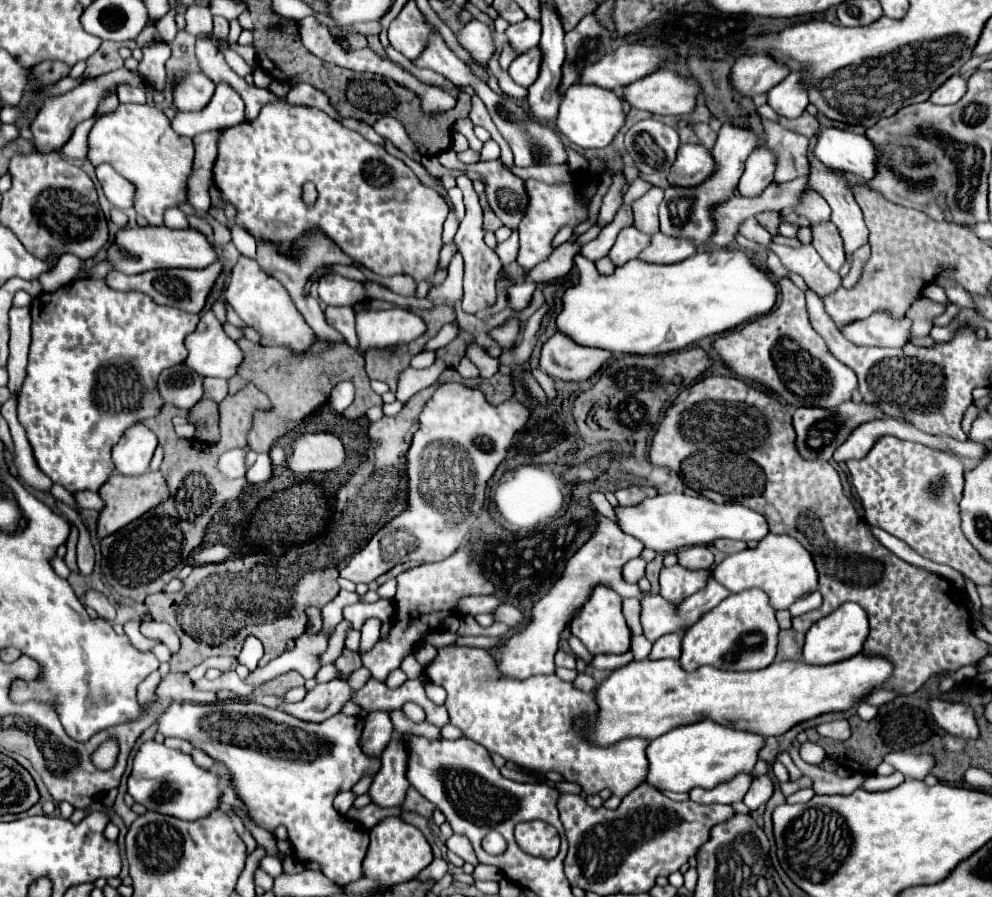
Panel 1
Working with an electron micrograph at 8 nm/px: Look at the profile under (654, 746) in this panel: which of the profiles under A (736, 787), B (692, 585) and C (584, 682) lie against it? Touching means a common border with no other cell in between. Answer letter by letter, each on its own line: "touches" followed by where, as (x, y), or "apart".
A: touches (720, 782)
B: apart
C: apart

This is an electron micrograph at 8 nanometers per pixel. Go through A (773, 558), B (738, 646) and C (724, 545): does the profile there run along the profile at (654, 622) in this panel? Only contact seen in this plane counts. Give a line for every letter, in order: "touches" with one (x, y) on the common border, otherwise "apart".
A: touches (721, 584)
B: touches (706, 612)
C: apart

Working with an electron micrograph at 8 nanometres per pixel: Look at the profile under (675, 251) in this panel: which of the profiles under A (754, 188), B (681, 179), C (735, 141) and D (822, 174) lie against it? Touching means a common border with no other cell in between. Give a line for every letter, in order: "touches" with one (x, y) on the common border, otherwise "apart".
A: apart
B: apart
C: touches (678, 238)
D: apart

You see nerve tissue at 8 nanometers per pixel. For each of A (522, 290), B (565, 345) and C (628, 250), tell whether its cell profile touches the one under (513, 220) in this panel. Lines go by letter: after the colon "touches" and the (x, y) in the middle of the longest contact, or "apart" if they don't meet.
A: apart
B: apart
C: apart

